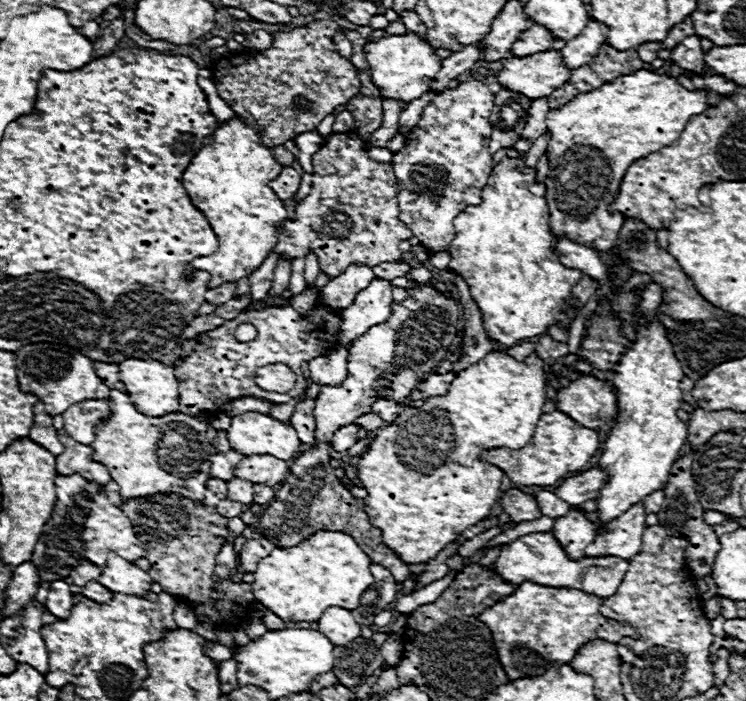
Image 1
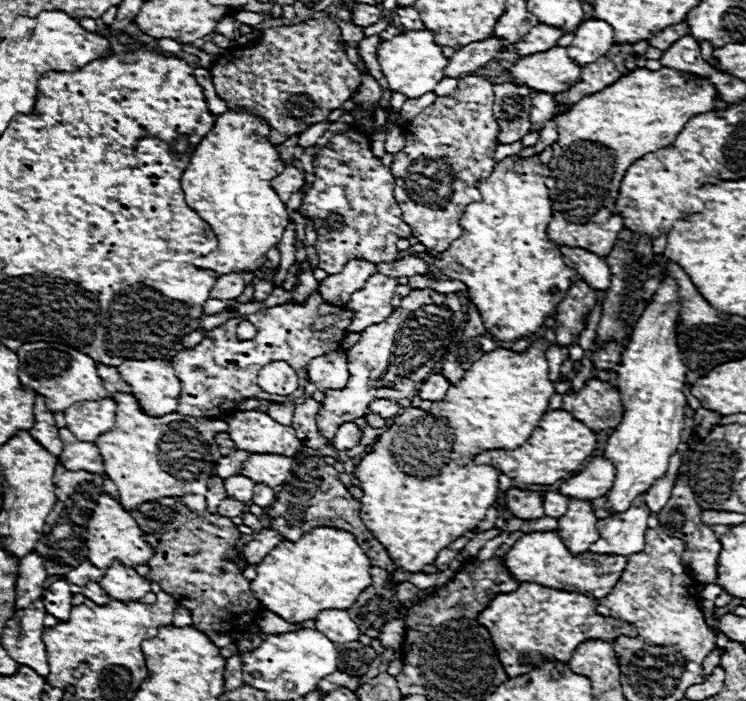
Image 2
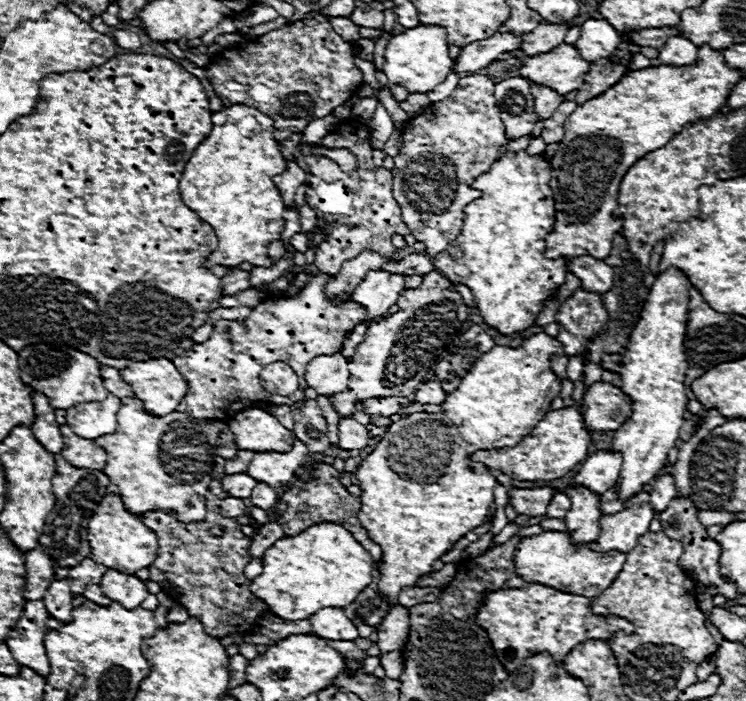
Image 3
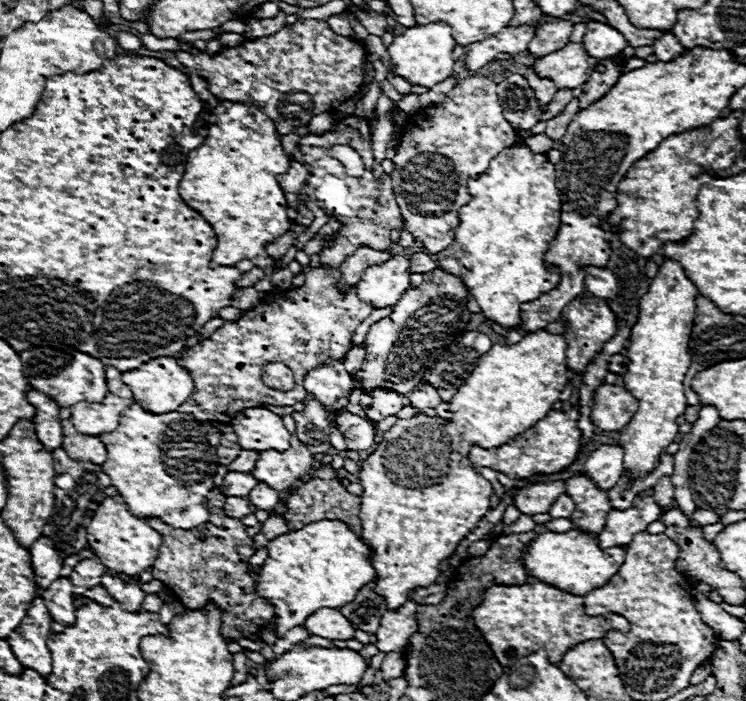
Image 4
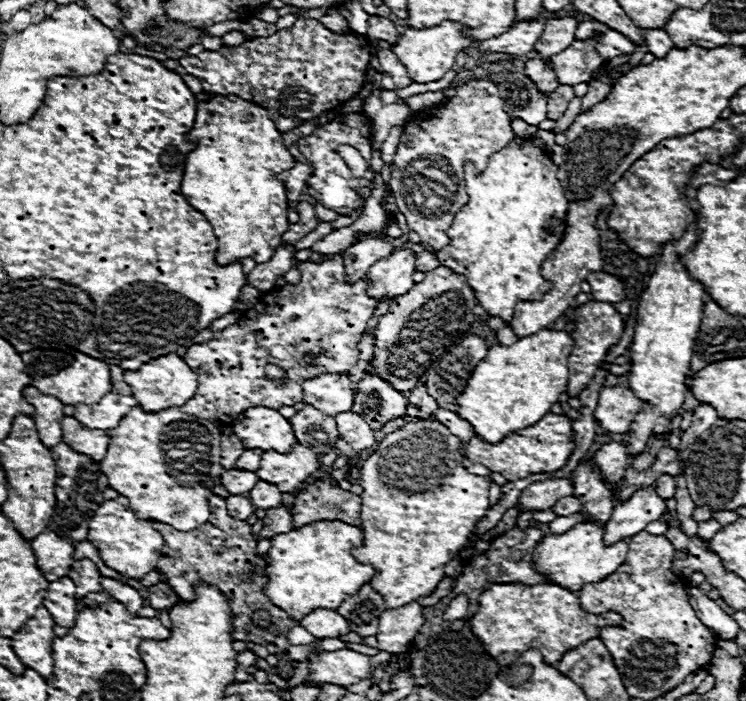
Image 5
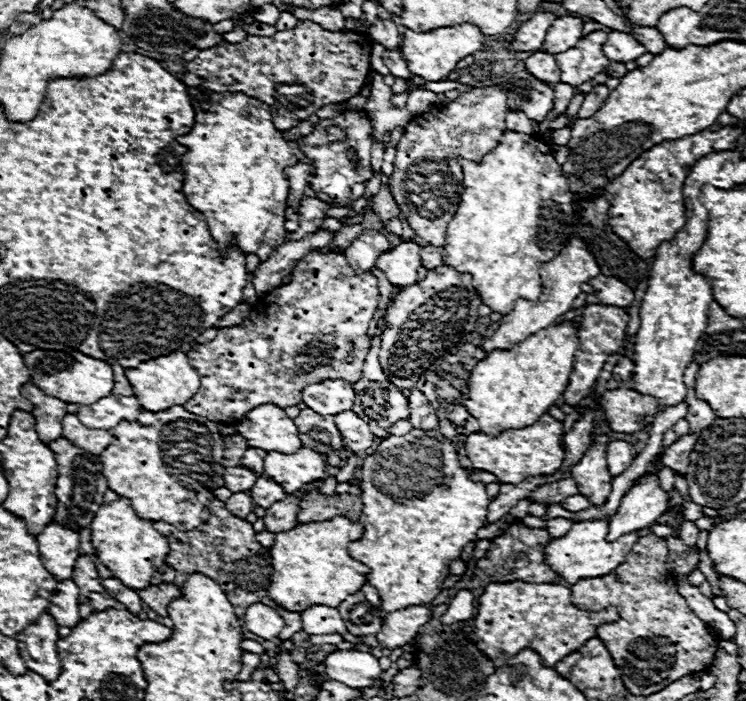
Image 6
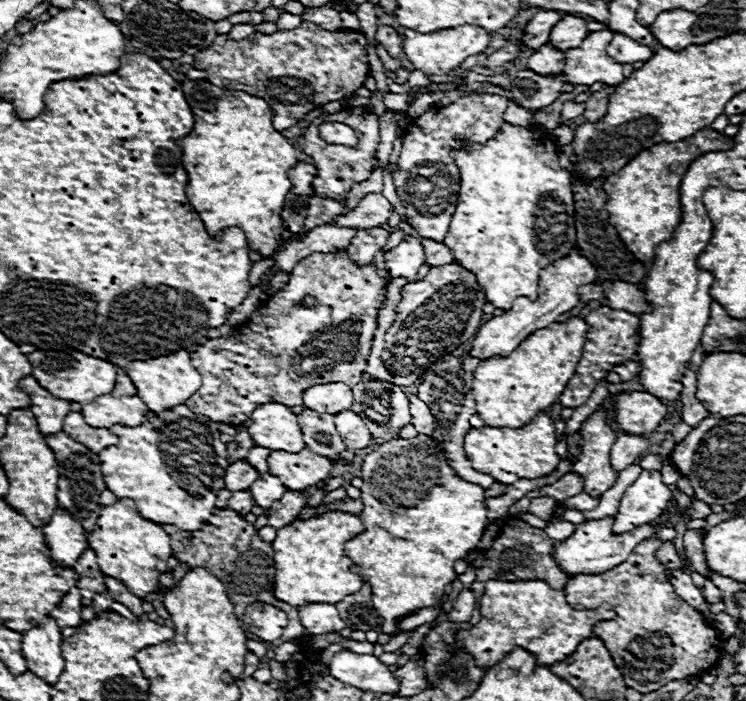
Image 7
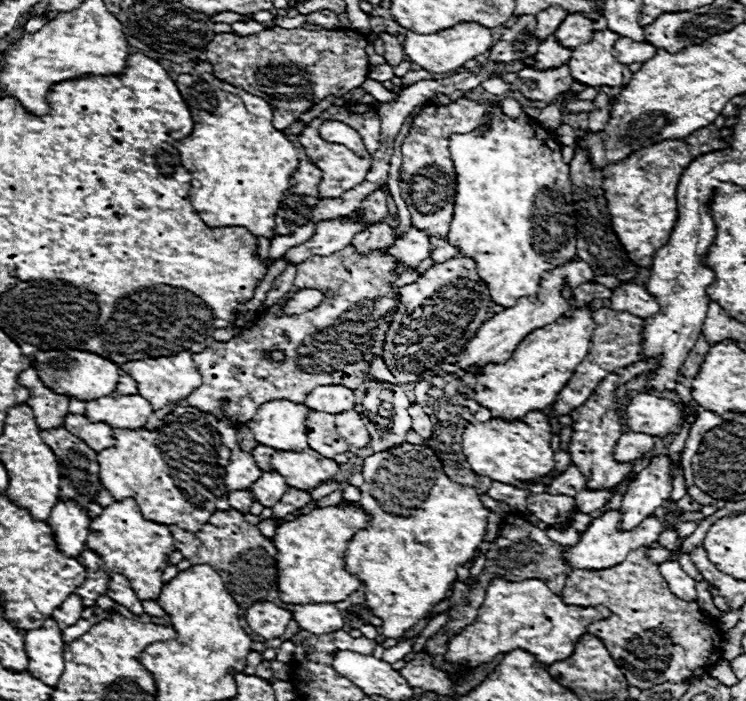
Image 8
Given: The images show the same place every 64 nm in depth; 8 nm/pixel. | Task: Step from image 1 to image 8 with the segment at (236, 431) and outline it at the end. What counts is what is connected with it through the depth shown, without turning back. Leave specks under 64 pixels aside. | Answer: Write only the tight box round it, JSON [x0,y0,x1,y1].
[246,400,308,452]

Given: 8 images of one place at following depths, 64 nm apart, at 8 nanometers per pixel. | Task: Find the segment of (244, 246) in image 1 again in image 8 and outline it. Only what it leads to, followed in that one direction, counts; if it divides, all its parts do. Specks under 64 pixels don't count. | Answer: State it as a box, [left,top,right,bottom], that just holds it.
[174,74,298,240]

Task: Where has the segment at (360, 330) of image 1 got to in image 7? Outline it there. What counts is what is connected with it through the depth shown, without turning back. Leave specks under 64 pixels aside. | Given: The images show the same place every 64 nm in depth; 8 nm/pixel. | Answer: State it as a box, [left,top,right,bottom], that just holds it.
[384,236,424,282]

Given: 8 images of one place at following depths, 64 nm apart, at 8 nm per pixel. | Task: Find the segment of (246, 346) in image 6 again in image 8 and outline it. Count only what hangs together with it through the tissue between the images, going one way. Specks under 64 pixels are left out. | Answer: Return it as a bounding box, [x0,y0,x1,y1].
[186,246,400,424]

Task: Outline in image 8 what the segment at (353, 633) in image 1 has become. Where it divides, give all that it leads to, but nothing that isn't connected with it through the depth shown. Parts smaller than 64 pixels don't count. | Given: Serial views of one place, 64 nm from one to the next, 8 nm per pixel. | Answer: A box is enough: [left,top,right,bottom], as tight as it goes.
[294,602,344,634]

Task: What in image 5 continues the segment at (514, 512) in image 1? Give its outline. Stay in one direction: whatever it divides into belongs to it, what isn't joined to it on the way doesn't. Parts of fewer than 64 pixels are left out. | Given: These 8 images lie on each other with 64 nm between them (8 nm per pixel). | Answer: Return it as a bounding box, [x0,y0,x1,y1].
[518,478,572,510]

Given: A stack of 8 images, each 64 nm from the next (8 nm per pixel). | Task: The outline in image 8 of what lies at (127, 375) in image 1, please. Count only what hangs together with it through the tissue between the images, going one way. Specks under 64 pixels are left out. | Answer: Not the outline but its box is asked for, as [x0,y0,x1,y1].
[122,350,202,410]

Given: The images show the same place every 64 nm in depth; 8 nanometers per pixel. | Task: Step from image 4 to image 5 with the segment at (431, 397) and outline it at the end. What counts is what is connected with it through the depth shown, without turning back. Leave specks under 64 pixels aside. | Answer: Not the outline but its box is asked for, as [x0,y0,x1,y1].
[408,386,438,420]

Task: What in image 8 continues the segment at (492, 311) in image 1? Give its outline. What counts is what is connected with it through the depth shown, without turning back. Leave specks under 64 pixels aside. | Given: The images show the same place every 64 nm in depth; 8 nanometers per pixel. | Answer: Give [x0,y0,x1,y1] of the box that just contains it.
[446,112,576,308]

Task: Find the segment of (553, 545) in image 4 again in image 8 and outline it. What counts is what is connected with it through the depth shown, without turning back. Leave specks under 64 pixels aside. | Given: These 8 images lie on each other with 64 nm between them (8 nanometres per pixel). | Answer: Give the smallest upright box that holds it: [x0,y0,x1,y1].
[562,510,664,570]

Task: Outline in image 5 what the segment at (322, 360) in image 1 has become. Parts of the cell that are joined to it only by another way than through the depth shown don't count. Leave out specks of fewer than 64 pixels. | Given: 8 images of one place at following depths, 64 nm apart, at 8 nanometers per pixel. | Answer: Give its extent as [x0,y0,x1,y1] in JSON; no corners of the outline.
[302,374,352,416]

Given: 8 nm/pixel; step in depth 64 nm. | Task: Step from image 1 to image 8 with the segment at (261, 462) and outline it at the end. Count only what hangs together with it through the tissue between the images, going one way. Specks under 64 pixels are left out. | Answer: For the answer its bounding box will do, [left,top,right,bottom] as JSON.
[270,448,338,490]

